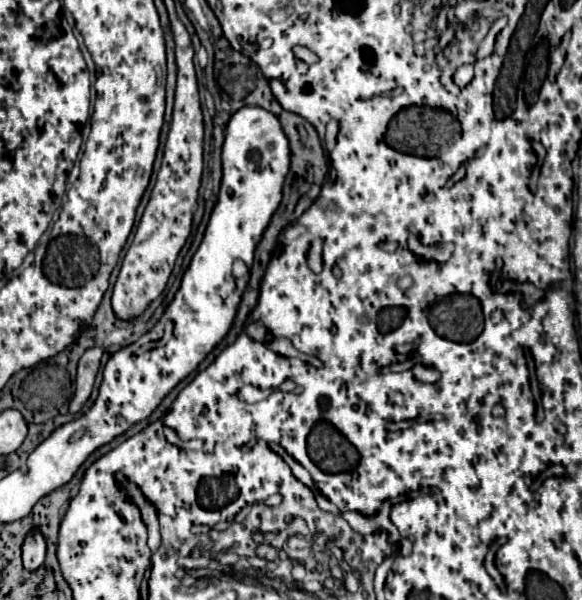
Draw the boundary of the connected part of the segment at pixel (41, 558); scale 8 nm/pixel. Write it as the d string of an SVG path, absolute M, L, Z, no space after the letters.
M35 529L23 539L23 545L21 545L23 567L27 571L35 571L45 563L45 557L47 557L47 539L39 529Z

